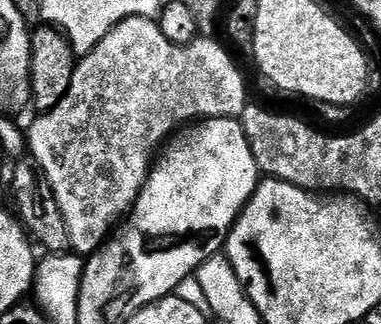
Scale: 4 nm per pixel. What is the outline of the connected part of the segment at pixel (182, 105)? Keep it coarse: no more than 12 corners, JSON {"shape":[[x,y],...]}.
{"shape":[[121,20],[26,131],[70,249],[130,215],[157,151],[239,118],[211,36]]}

